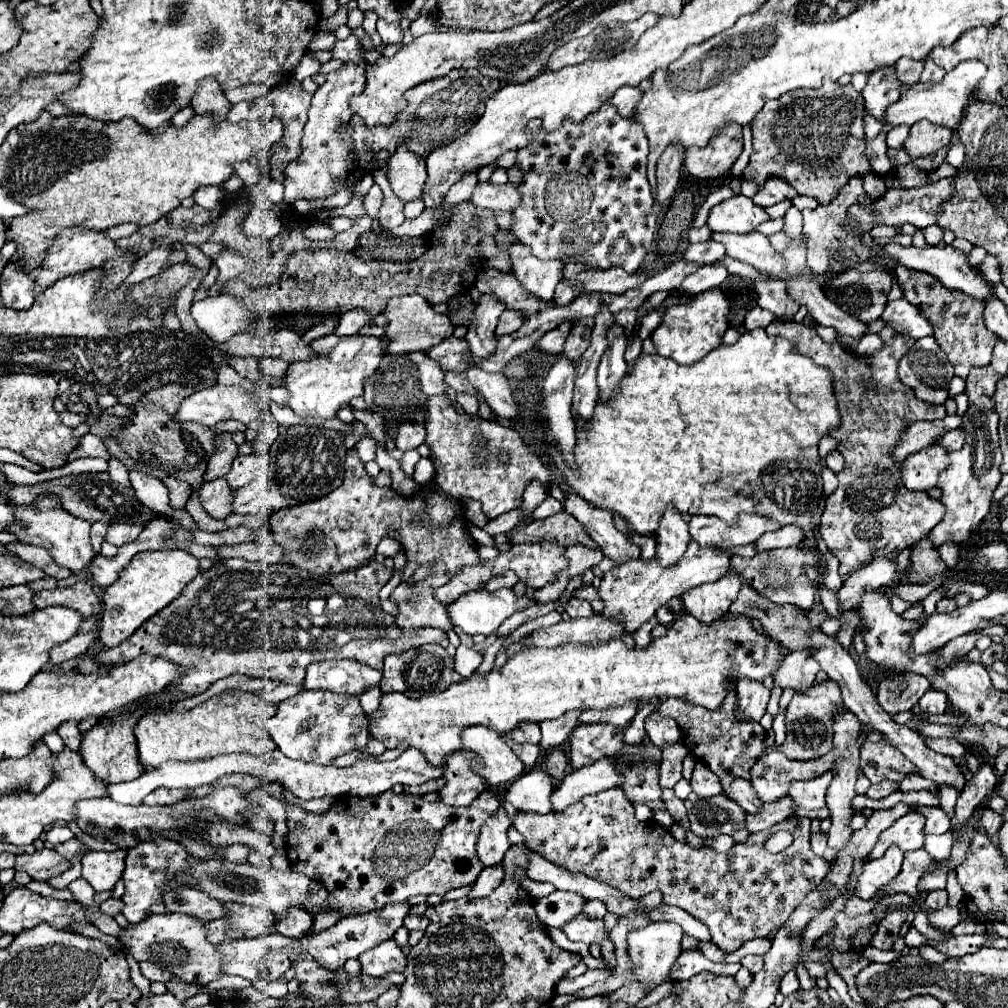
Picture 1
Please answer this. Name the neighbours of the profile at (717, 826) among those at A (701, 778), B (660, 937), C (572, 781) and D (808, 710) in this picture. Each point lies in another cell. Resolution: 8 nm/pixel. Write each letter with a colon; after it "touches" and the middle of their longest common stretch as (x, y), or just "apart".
A: touches (706, 797)
B: apart
C: apart
D: apart

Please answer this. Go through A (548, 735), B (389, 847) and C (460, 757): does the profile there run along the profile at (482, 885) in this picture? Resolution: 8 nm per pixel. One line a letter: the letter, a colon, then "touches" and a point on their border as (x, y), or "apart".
A: apart
B: touches (478, 875)
C: apart

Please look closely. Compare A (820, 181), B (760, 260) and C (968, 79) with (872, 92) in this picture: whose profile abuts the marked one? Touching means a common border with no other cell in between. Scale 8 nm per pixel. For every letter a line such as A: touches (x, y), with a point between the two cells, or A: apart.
A: touches (863, 100)
B: apart
C: touches (888, 107)

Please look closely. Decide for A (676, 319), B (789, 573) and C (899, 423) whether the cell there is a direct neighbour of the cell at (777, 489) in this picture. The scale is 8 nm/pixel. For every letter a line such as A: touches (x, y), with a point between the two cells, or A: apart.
A: touches (684, 364)
B: touches (807, 549)
C: touches (818, 365)

